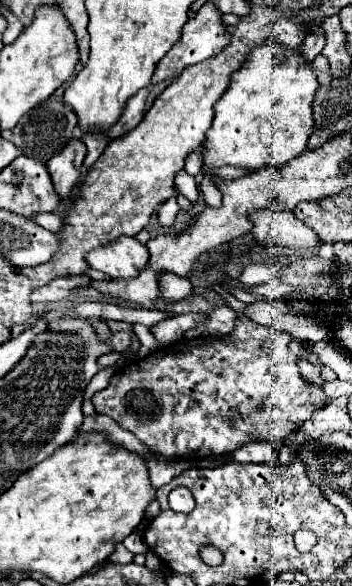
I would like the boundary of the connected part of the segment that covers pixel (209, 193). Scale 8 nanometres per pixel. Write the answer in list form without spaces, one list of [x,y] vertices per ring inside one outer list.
[[[210,174],[205,175],[200,186],[200,191],[202,192],[206,204],[211,205],[212,207],[220,207],[222,204],[222,194],[211,182],[210,178]]]

